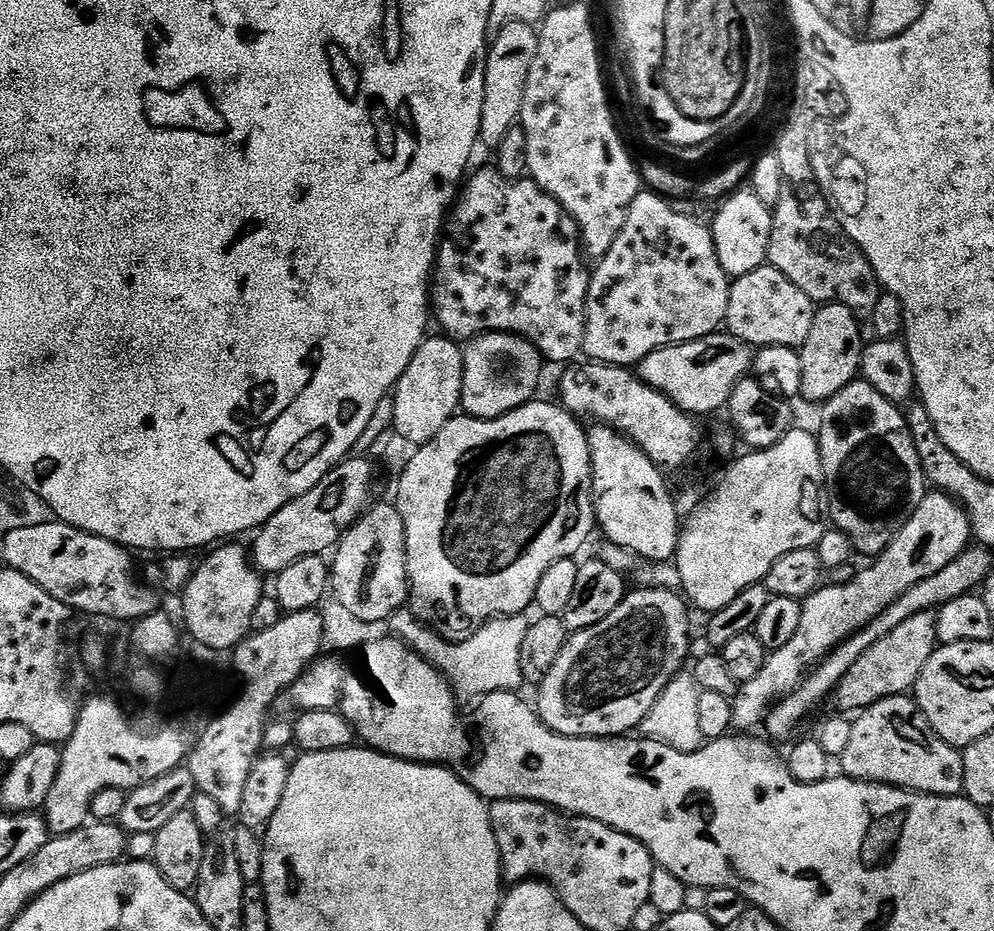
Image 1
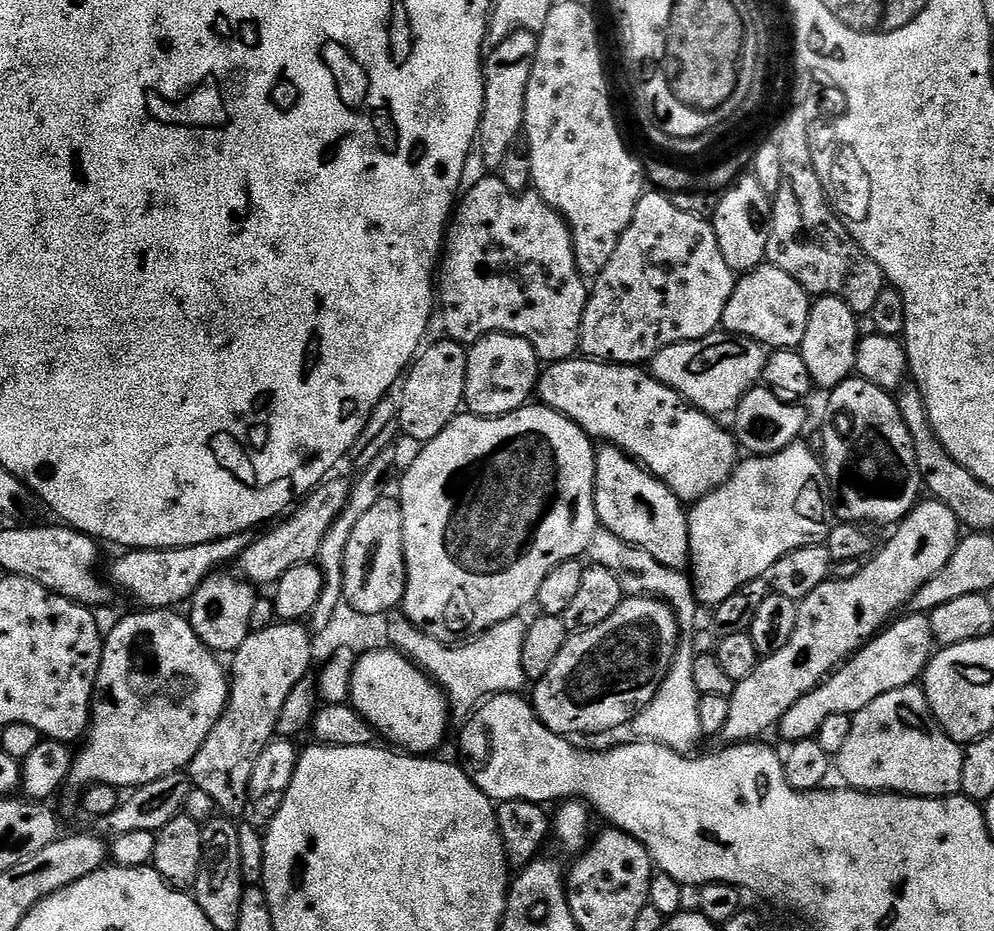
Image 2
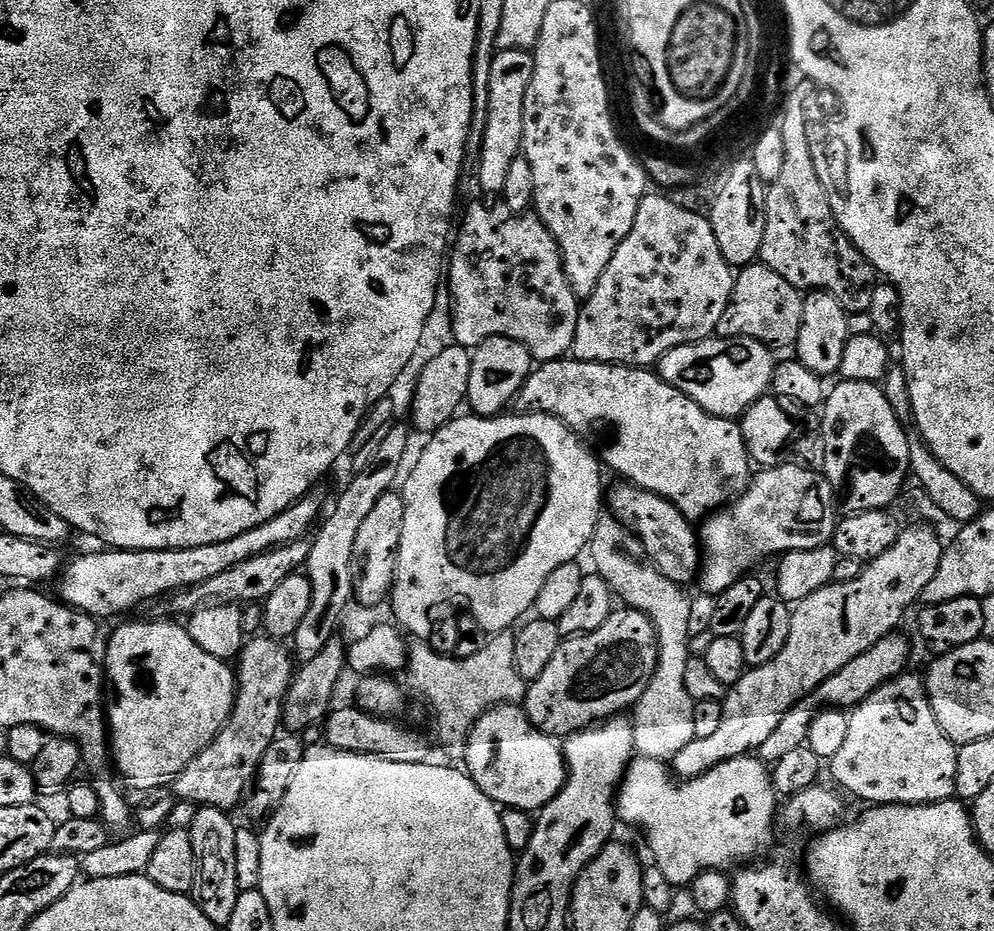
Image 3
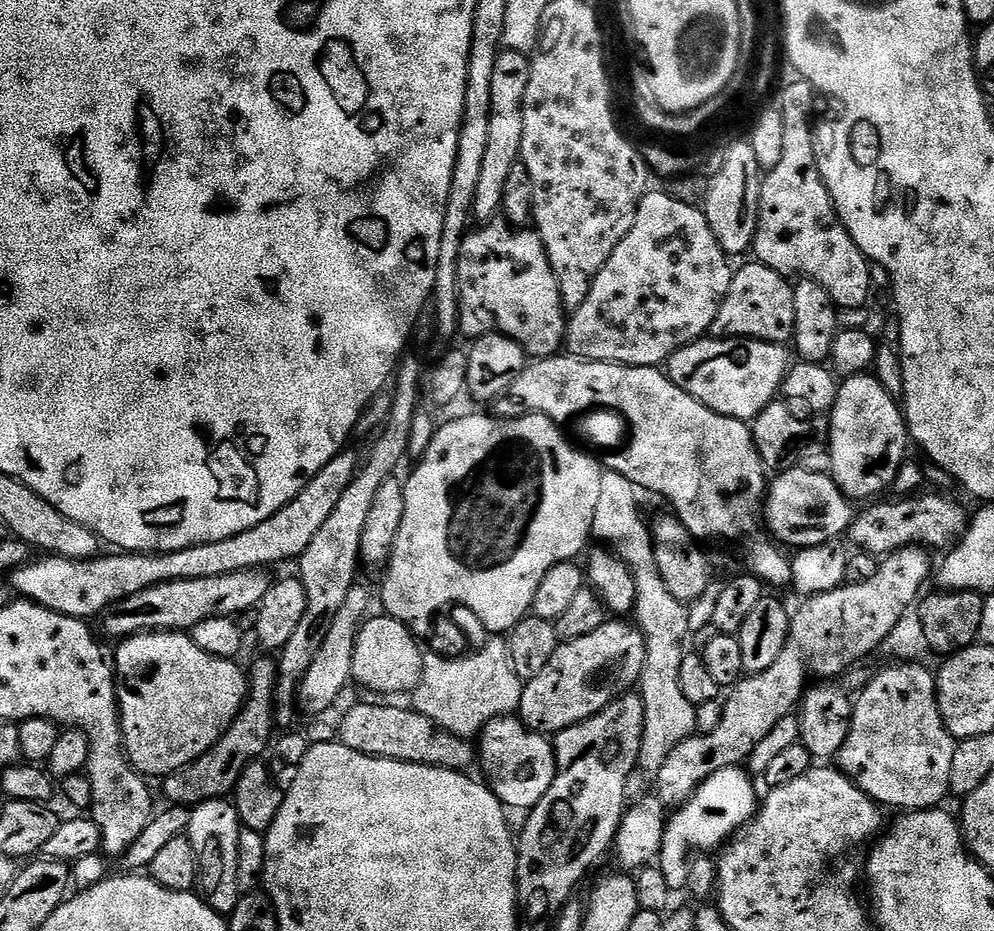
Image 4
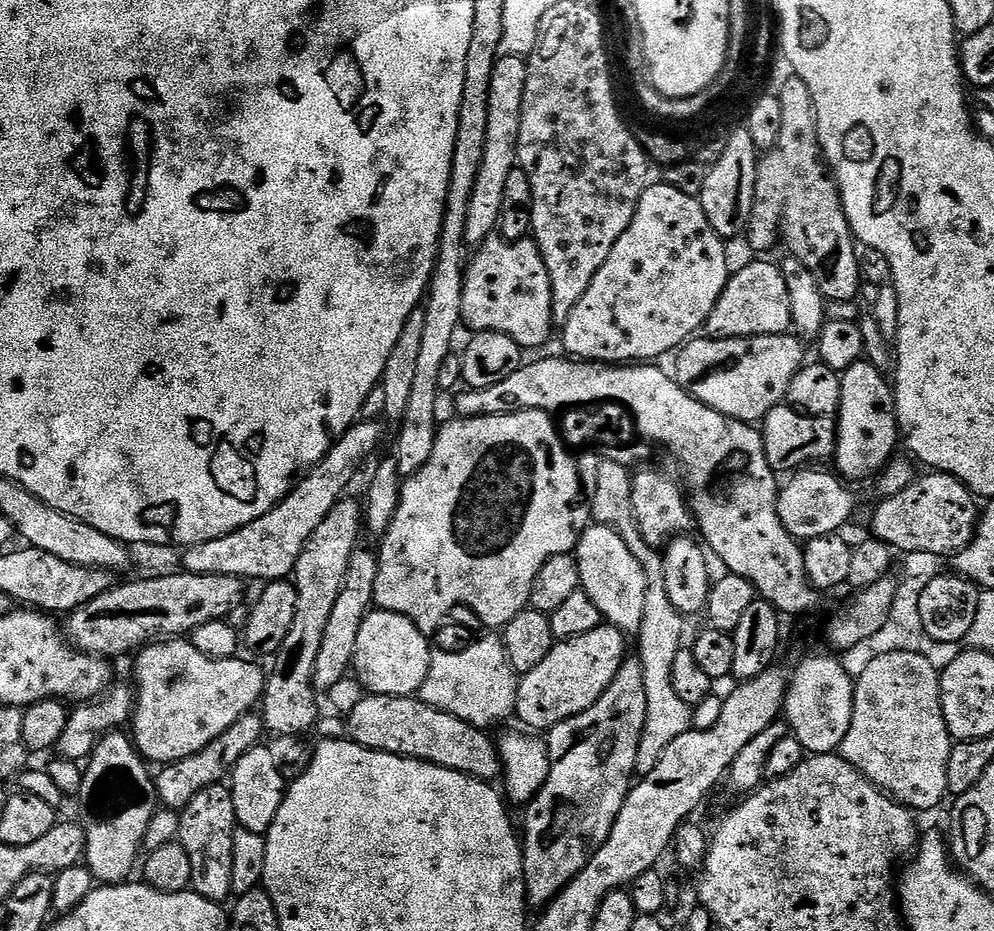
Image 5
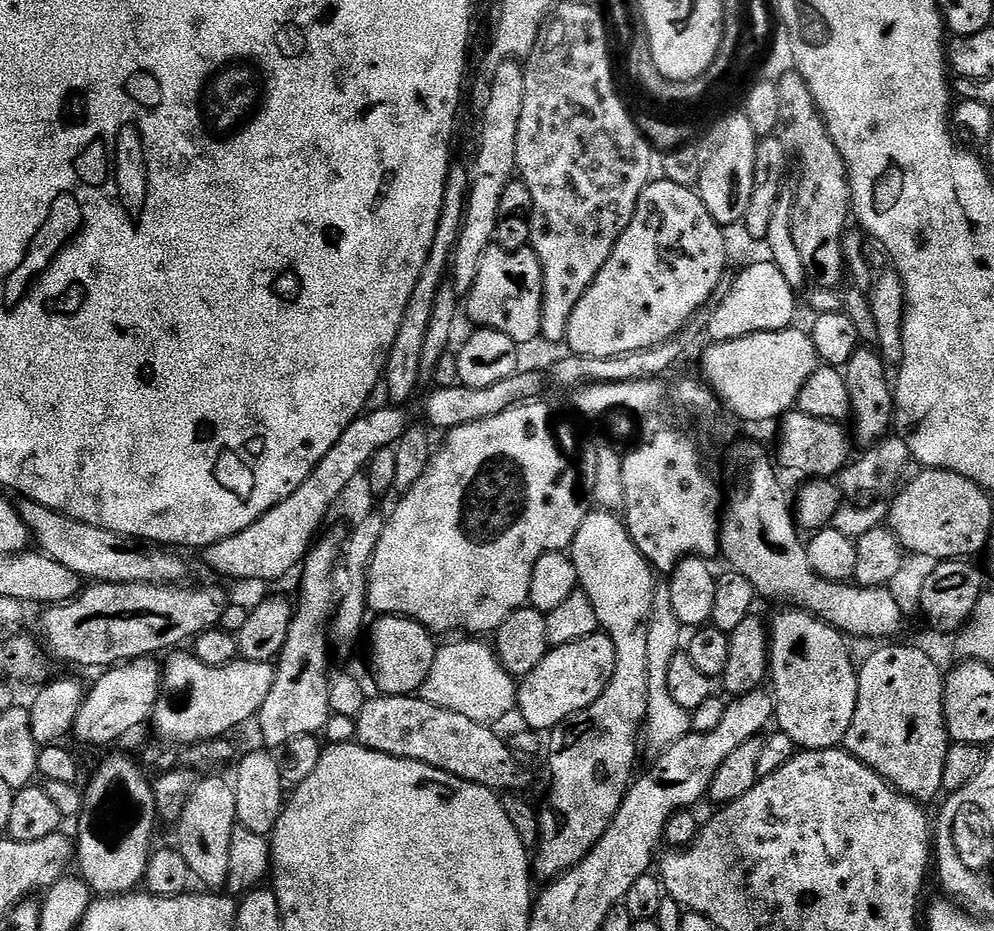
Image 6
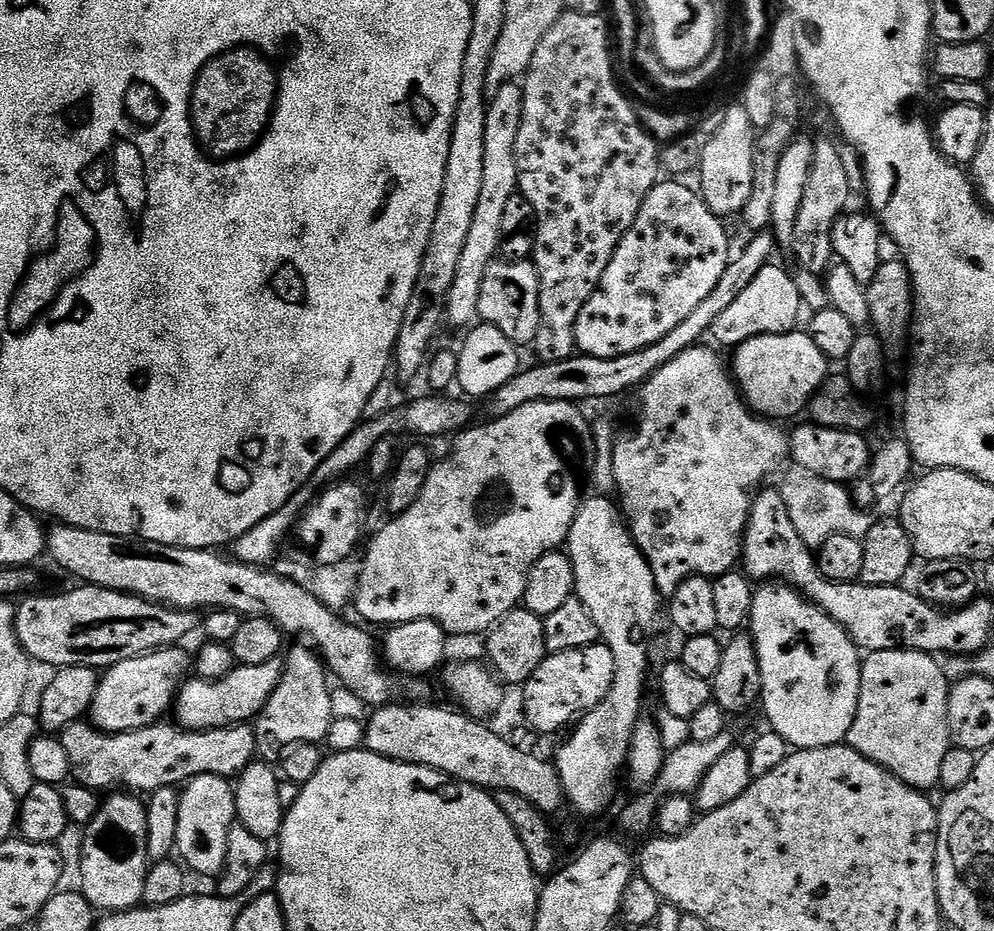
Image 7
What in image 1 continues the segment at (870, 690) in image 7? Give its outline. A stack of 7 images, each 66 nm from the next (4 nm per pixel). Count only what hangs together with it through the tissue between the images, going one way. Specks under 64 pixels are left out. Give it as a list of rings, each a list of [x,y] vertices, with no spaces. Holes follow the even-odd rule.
[[[911,695],[891,696],[874,706],[863,709],[860,717],[852,720],[850,743],[838,758],[838,768],[852,780],[865,780],[875,784],[889,784],[908,792],[921,792],[931,796],[959,796],[964,791],[964,757],[961,749],[947,744],[926,722],[926,714]]]

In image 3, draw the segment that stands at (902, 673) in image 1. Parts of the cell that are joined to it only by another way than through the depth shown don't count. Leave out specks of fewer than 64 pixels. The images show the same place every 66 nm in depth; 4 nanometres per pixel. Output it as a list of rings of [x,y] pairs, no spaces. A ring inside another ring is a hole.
[[[893,634],[882,638],[874,646],[870,646],[870,650],[858,654],[858,658],[854,658],[854,662],[846,662],[846,666],[842,666],[842,670],[838,670],[838,674],[826,678],[826,682],[822,682],[812,691],[812,695],[805,696],[790,711],[782,714],[778,726],[770,733],[770,738],[766,738],[766,742],[762,742],[762,746],[758,750],[759,759],[768,766],[777,764],[787,751],[794,750],[806,743],[816,713],[825,706],[851,710],[861,704],[871,692],[876,692],[885,682],[901,675],[907,669],[904,667],[908,664],[908,640],[900,635]]]

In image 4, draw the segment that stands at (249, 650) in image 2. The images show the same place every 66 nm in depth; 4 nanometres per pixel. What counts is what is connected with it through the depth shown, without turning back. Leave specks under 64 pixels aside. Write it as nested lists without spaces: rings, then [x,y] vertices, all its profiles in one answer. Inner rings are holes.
[[[256,660],[248,677],[248,698],[240,713],[235,716],[219,742],[206,754],[202,754],[187,768],[163,777],[164,792],[173,805],[195,806],[201,800],[224,798],[235,789],[244,768],[263,752],[269,751],[273,743],[272,720],[274,724],[274,701],[276,699],[276,677],[278,668],[268,660]],[[269,743],[269,744],[268,744]]]

